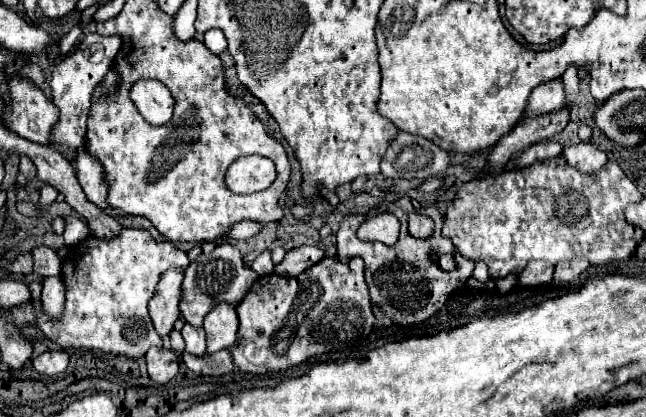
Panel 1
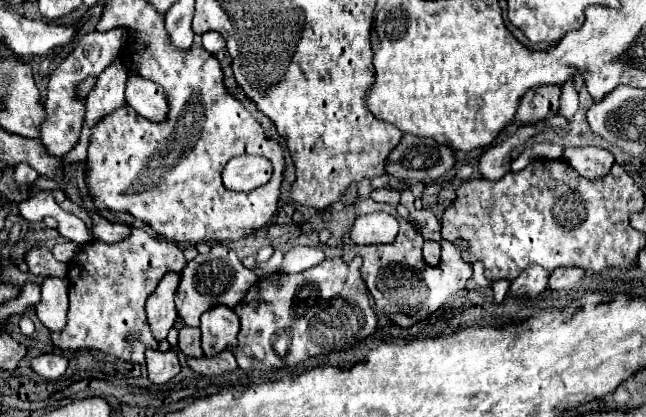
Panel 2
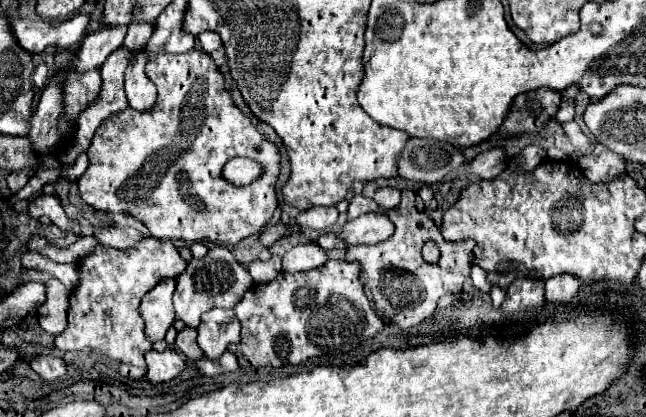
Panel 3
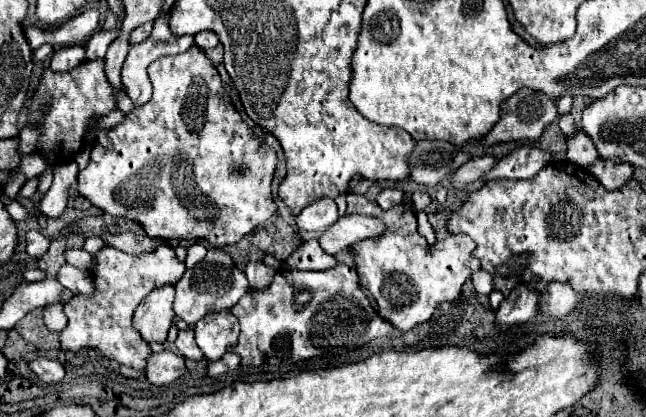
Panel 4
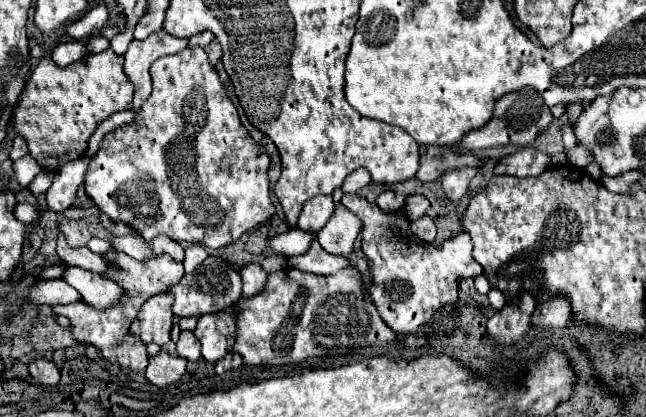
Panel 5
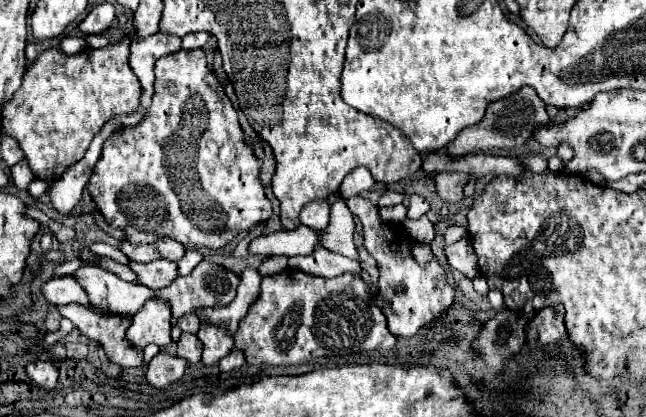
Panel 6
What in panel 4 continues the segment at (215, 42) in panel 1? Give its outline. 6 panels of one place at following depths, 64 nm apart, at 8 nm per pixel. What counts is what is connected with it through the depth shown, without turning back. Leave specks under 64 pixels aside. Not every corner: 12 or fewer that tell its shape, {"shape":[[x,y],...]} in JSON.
{"shape":[[198,32],[194,44],[202,50],[214,48],[218,36],[214,32]]}

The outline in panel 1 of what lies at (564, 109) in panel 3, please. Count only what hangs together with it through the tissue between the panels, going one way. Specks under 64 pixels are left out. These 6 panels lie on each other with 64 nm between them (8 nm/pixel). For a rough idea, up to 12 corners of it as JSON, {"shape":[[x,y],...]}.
{"shape":[[570,65],[562,76],[570,112],[578,96],[578,69]]}

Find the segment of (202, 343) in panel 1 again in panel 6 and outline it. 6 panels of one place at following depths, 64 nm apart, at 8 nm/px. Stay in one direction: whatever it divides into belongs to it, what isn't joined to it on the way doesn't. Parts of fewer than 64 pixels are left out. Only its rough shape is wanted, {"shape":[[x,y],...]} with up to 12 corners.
{"shape":[[182,334],[178,356],[198,364],[202,344],[194,334]]}

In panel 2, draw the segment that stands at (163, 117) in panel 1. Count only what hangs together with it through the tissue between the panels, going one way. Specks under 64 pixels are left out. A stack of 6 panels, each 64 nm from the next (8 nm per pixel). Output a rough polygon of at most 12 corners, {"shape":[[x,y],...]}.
{"shape":[[128,74],[126,102],[144,118],[168,112],[164,90]]}

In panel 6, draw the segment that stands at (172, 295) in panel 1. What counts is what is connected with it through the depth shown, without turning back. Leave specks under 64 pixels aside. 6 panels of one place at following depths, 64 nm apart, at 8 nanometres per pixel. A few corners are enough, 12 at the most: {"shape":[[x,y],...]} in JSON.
{"shape":[[148,300],[134,316],[126,340],[144,348],[172,342],[170,308]]}

